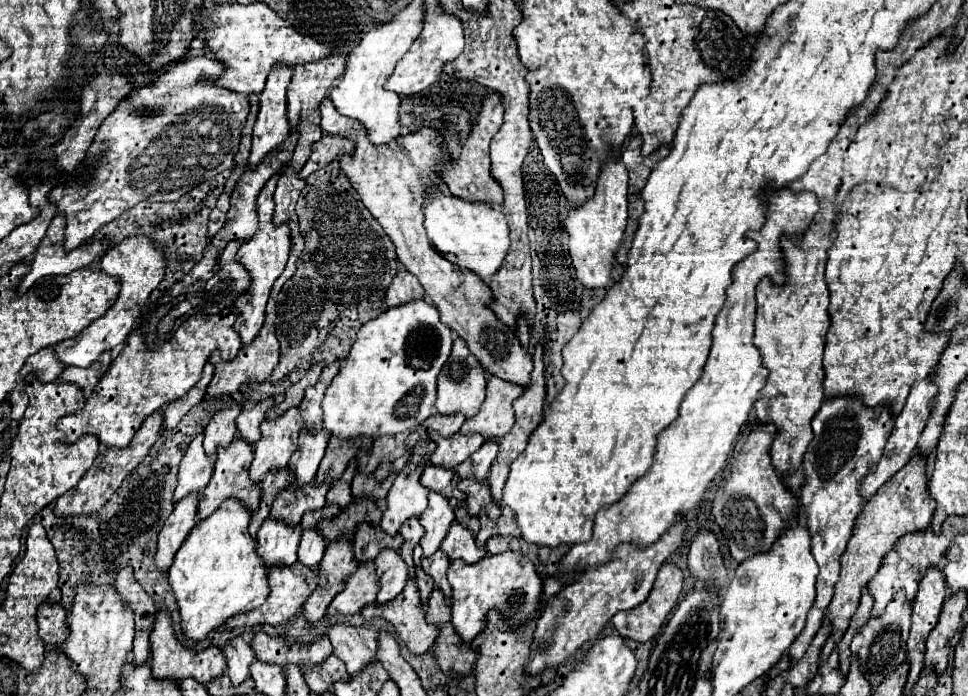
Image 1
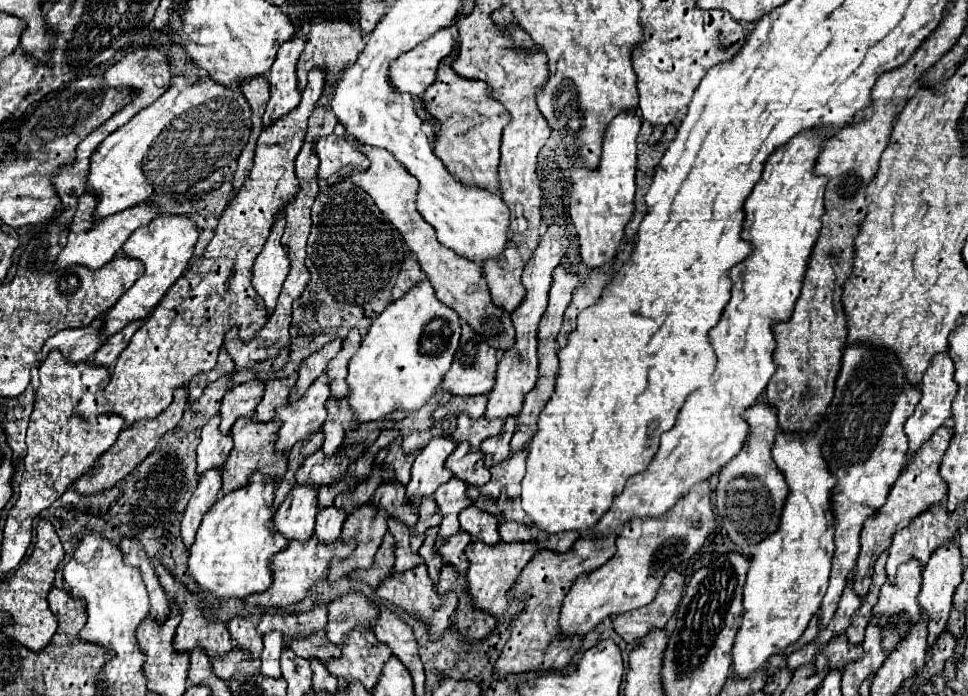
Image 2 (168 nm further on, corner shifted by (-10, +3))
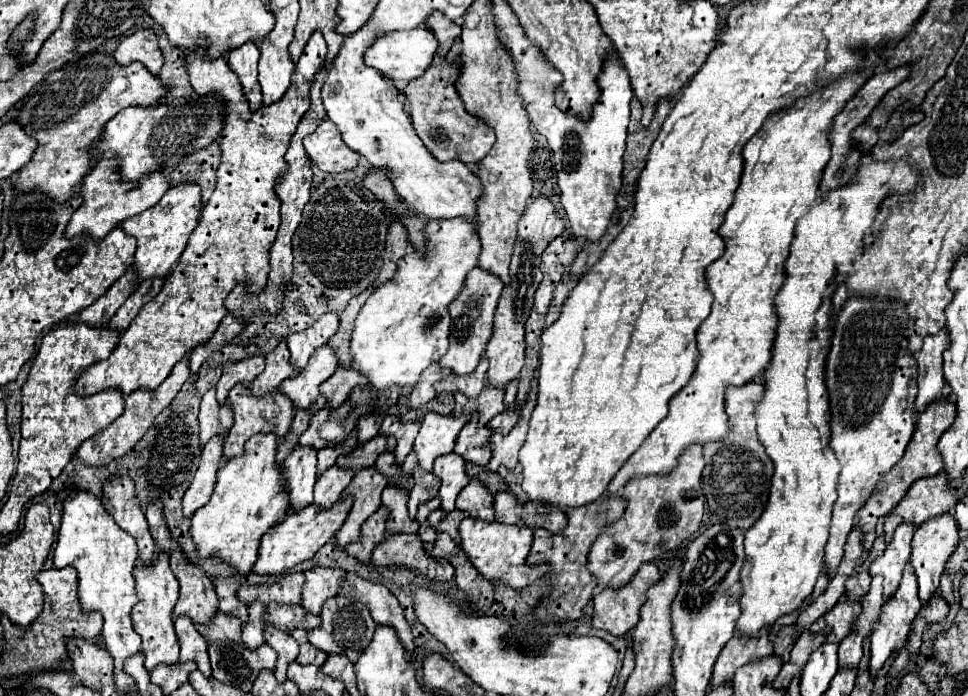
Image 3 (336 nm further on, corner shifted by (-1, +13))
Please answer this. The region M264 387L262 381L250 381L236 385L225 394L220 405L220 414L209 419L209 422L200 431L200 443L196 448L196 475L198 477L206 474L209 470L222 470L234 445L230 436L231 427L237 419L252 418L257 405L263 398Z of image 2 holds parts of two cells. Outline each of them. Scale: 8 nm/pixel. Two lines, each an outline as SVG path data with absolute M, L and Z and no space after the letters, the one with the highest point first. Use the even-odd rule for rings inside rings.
M250 381L236 385L225 394L220 405L219 432L230 434L231 427L240 418L252 418L264 395L262 381Z
M220 414L201 428L200 443L196 448L196 475L206 474L209 470L222 470L229 452L233 448L230 434L223 435L219 432Z

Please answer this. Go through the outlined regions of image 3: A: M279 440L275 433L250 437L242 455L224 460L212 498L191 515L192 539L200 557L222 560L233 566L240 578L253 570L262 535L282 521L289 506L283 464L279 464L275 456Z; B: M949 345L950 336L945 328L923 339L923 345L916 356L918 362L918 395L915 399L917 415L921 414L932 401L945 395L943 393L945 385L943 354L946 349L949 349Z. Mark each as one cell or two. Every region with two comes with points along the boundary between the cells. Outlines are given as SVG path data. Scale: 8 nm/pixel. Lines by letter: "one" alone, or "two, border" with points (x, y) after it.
A: one
B: one

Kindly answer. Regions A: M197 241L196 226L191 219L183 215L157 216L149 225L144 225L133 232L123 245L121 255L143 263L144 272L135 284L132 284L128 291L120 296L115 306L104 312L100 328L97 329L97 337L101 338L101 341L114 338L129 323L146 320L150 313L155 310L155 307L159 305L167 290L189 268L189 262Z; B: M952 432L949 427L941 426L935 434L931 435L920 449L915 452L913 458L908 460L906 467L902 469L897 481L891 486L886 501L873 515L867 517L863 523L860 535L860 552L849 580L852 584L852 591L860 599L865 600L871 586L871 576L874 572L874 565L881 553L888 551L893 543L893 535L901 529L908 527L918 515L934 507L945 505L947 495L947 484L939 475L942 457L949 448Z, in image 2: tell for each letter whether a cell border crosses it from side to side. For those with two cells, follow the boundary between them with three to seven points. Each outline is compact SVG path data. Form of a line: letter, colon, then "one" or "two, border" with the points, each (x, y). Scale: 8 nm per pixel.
A: one
B: one

